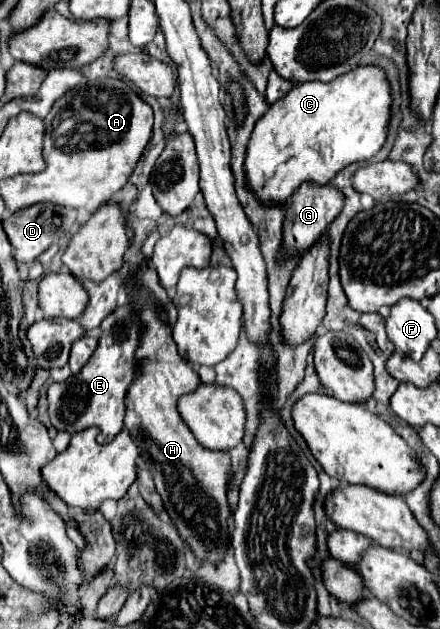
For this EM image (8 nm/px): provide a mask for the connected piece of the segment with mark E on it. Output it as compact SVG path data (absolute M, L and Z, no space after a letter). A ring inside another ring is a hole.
M129 305L115 309L101 323L101 337L95 355L87 361L87 367L79 375L71 375L61 383L47 387L49 421L57 431L77 433L89 427L99 427L97 443L109 443L121 429L125 417L125 395L135 379L135 349L139 347L139 317Z

